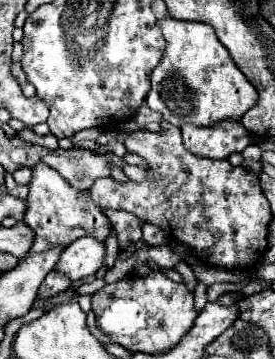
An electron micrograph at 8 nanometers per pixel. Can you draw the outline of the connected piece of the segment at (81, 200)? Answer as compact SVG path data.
M41 162L35 164L31 172L33 172L33 178L29 182L27 212L23 222L29 224L29 228L35 232L35 240L31 246L33 252L43 252L45 248L53 248L53 244L69 246L73 240L81 236L93 236L105 242L105 238L109 236L109 218L91 200L89 190L73 188L65 178L59 176L59 172L55 172L53 168Z

